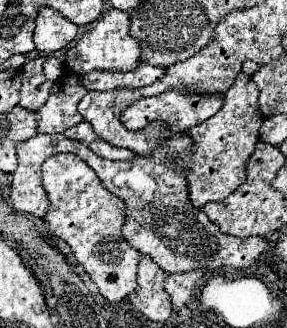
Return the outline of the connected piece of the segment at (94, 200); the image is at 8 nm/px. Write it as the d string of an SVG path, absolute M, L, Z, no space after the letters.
M55 154L43 162L43 186L49 196L49 208L43 216L47 230L55 234L57 238L65 240L71 244L71 250L77 258L77 262L85 268L85 272L91 276L91 280L97 284L99 292L109 300L109 302L121 302L125 296L129 296L135 286L137 286L137 262L139 262L139 252L125 242L121 236L121 226L123 226L123 202L113 196L111 192L105 190L97 174L77 156L73 154Z

